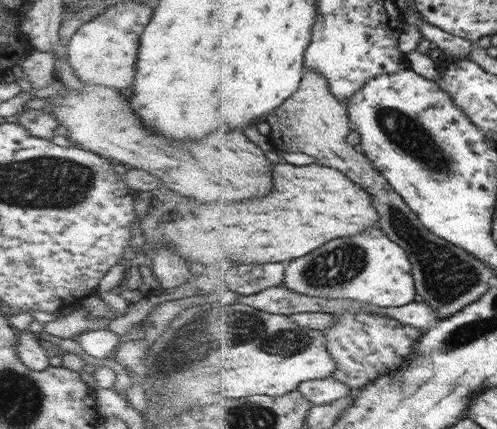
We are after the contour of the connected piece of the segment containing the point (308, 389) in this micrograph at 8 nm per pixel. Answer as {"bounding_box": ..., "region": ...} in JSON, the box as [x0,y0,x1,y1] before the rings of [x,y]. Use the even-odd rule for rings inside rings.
{"bounding_box":[299,377,355,406],"region":[[[328,377],[327,379],[303,382],[299,391],[304,393],[305,397],[310,399],[315,406],[319,406],[335,403],[338,399],[343,399],[354,393],[355,389],[340,379]]]}

